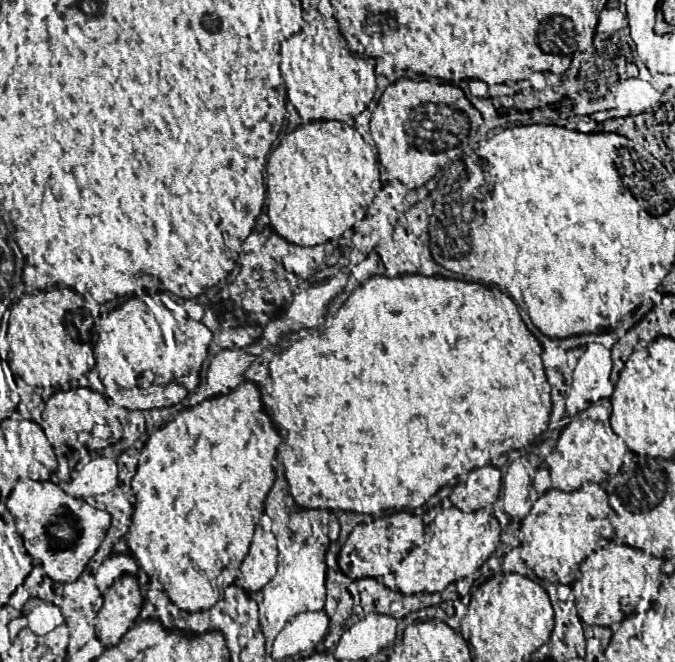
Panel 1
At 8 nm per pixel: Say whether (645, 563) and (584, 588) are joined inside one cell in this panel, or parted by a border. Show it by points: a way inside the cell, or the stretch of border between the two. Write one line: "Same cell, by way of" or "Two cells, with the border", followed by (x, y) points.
Same cell, by way of (637, 565), (613, 570), (591, 573)

